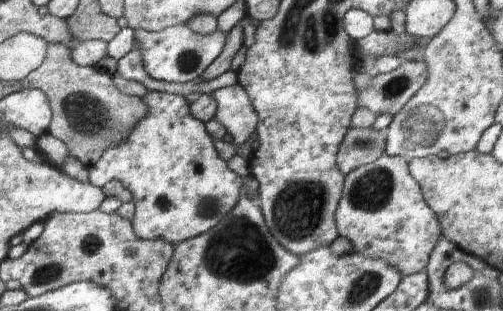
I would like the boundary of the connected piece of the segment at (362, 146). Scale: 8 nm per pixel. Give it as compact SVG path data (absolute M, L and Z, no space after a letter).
M352 127L340 145L336 161L339 169L347 175L351 169L372 163L383 154L385 154L383 130L377 131L374 127L365 127L365 129Z

